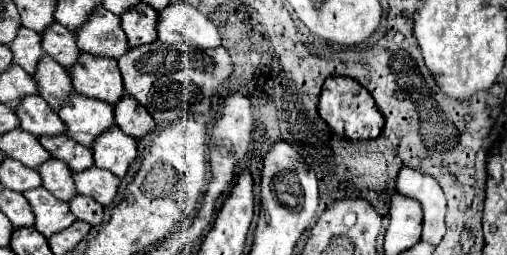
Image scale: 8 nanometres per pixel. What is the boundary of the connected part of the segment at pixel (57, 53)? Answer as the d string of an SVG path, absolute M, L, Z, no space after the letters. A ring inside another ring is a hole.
M52 22L44 32L42 32L42 50L46 54L50 54L58 64L62 64L64 68L70 68L80 50L76 46L76 36L74 32L66 30L64 26L60 26L58 22Z

